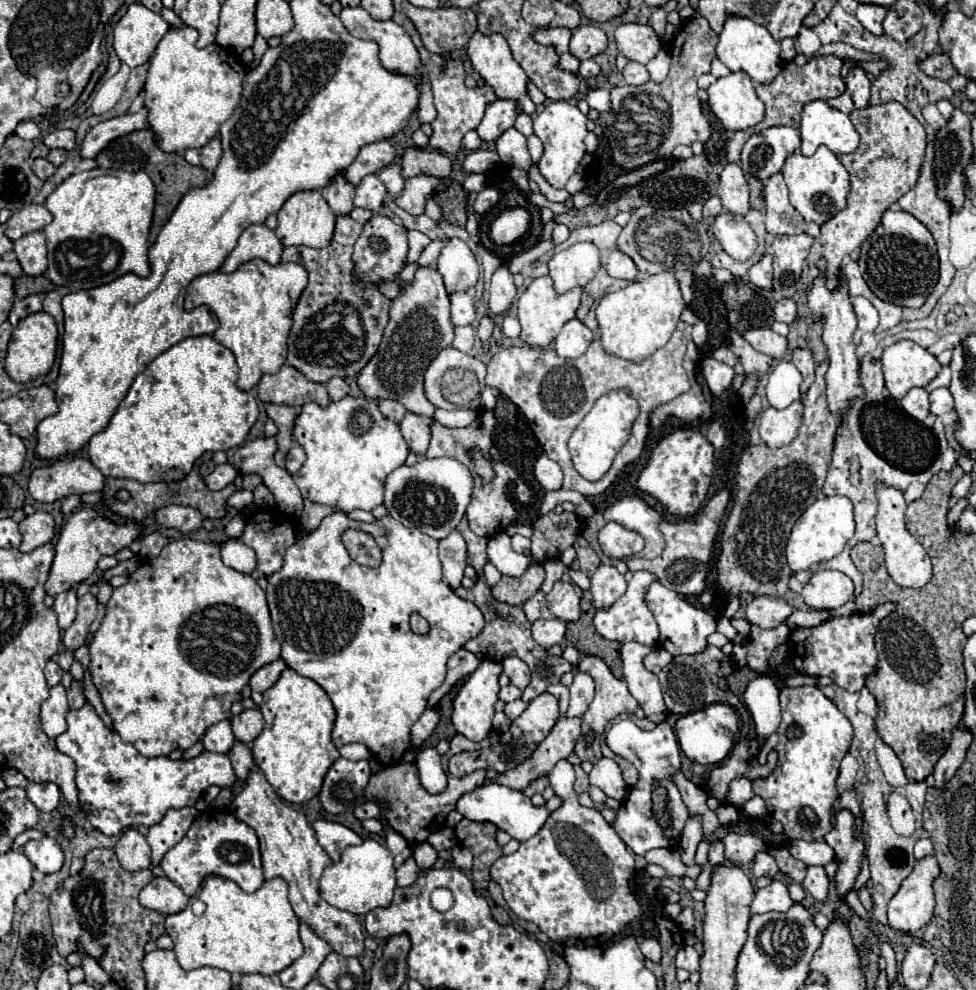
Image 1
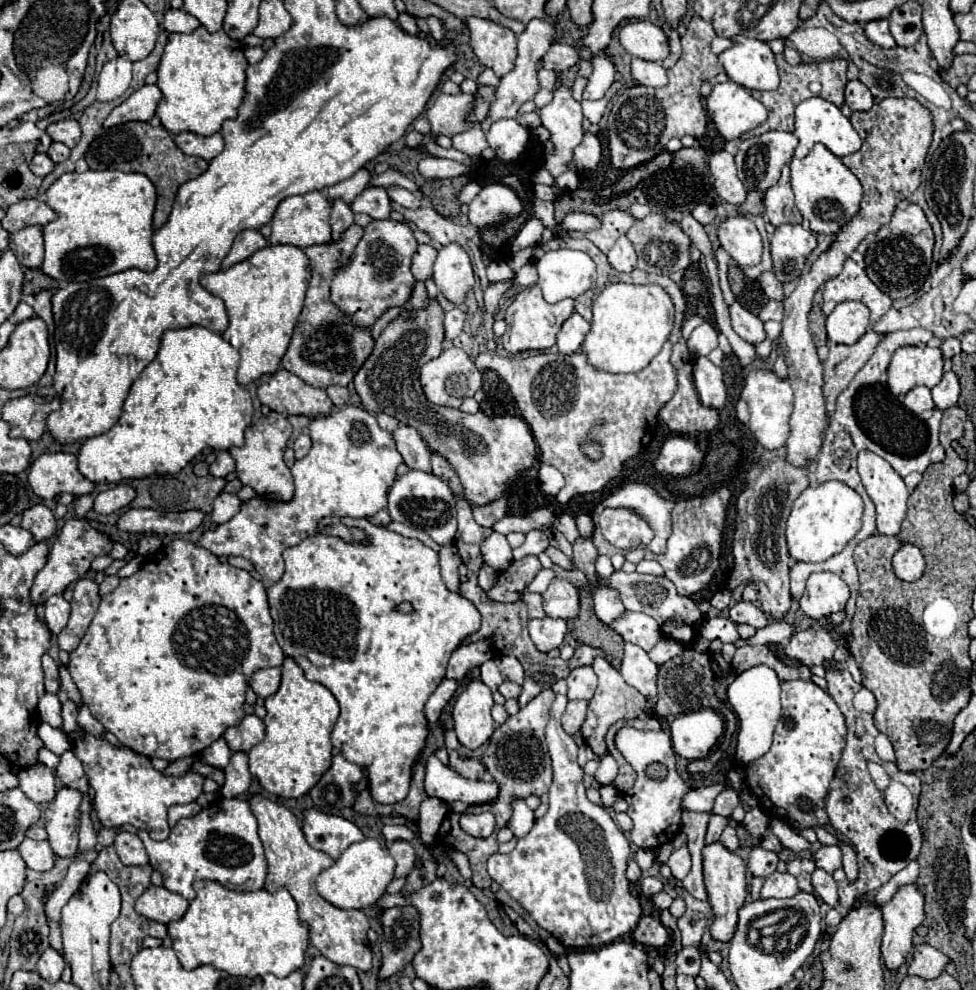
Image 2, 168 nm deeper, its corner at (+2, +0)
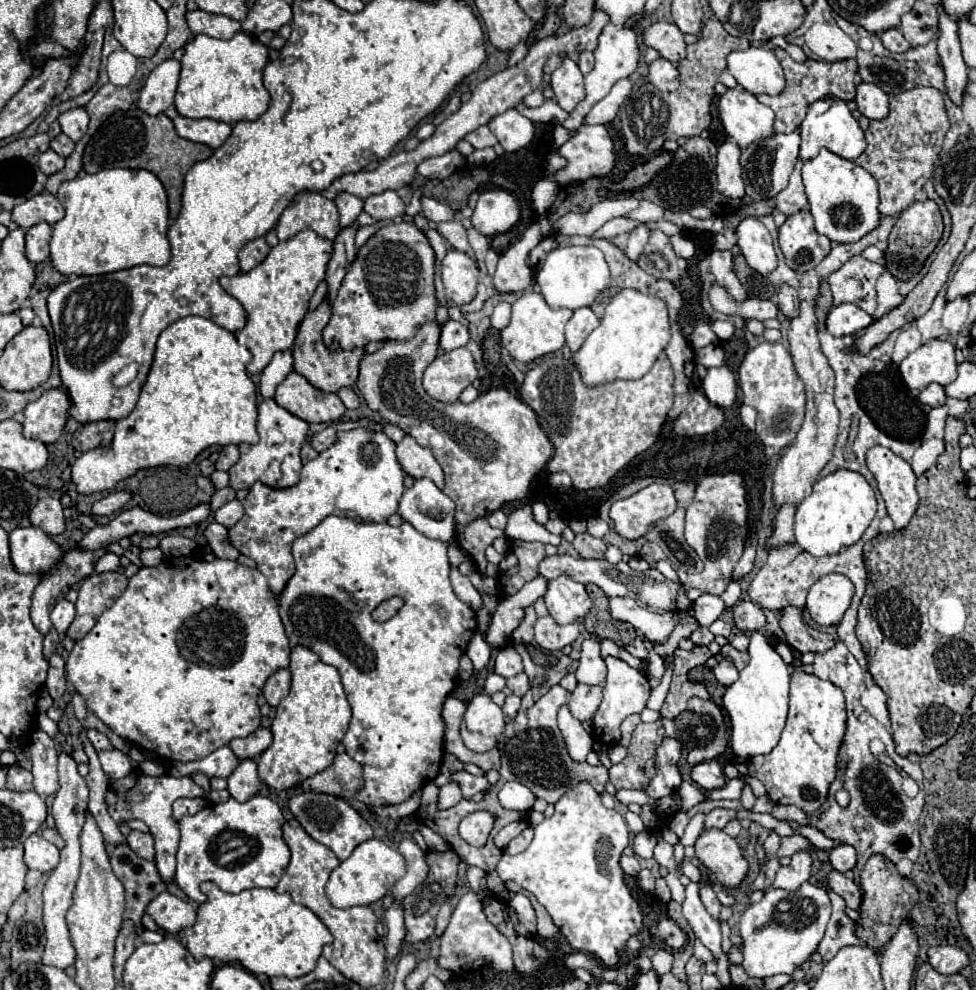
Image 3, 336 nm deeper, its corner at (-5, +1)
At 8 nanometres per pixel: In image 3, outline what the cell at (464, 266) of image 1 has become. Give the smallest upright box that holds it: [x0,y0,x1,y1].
[440,249,478,305]

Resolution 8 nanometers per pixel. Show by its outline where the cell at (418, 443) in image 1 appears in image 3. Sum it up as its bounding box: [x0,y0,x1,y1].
[396,435,444,489]

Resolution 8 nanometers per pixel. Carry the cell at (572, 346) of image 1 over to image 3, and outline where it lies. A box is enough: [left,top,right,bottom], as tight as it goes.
[566,307,598,353]

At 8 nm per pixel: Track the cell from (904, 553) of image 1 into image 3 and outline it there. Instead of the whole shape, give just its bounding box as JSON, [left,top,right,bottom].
[866,447,918,529]

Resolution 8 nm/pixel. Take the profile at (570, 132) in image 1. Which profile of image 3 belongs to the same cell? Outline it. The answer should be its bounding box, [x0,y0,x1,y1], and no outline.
[550,57,586,113]

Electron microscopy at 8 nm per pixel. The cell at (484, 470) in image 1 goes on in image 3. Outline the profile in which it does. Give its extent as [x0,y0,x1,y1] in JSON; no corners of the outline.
[356,321,554,525]

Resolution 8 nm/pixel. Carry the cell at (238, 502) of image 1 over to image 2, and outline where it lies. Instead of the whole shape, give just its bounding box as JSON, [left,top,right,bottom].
[211,494,241,524]

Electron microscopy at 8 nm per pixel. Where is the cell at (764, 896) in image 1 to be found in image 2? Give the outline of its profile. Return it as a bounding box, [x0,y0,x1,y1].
[761,872,799,898]

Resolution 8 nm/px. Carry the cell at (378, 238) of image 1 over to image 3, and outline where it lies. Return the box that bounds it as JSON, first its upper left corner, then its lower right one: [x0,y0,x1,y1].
[324,223,436,349]

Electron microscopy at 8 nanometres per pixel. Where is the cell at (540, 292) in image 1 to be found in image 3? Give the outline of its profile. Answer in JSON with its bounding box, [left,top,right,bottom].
[500,291,572,363]

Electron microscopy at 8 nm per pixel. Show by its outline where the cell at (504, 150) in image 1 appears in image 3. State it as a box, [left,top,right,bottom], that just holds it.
[488,109,534,153]

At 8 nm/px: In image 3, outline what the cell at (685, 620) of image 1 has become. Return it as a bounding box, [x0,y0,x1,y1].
[538,555,680,611]

